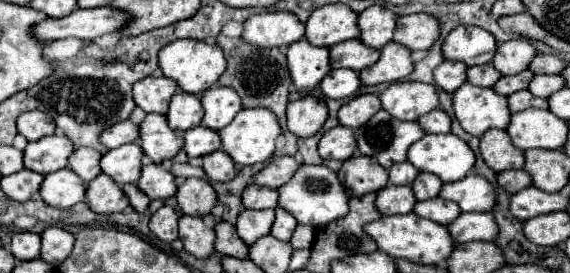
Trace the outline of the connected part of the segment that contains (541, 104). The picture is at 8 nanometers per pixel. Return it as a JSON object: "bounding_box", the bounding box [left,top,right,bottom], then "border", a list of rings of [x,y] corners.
{"bounding_box":[508,91,548,113],"border":[[[516,91],[508,97],[508,103],[510,103],[510,111],[512,113],[518,113],[518,111],[524,111],[528,107],[538,107],[538,109],[548,109],[548,101],[546,99],[540,99],[540,97],[534,97],[530,91]]]}

